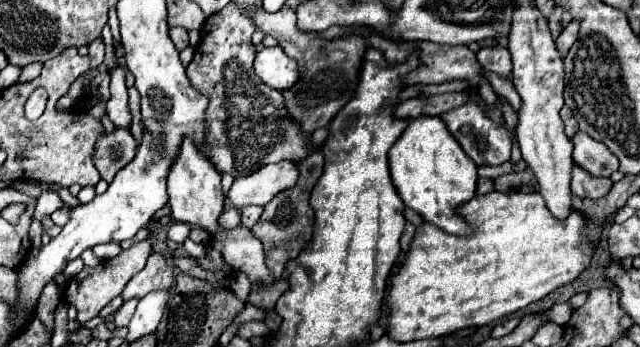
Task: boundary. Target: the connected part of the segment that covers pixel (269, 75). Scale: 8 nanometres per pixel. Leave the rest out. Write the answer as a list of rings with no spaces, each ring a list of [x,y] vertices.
[[[265,47],[257,53],[255,73],[265,85],[277,91],[291,89],[299,81],[299,67],[295,59],[287,57],[281,47]]]

